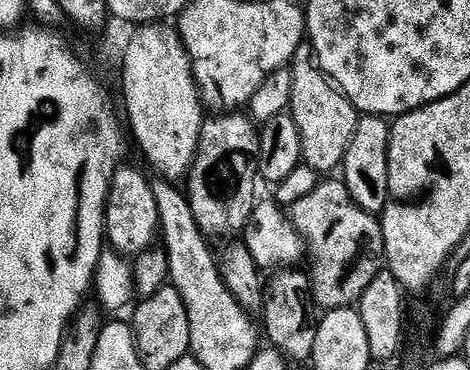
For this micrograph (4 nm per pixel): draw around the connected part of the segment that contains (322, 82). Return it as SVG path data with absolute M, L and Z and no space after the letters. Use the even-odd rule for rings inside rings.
M303 44L295 52L291 63L291 71L293 73L293 83L291 84L291 98L288 109L291 111L295 124L301 133L301 158L304 165L306 162L313 170L333 170L336 166L338 169L344 163L347 148L355 136L359 111L353 107L351 100L347 100L347 96L330 82L320 66L317 65L312 45Z

